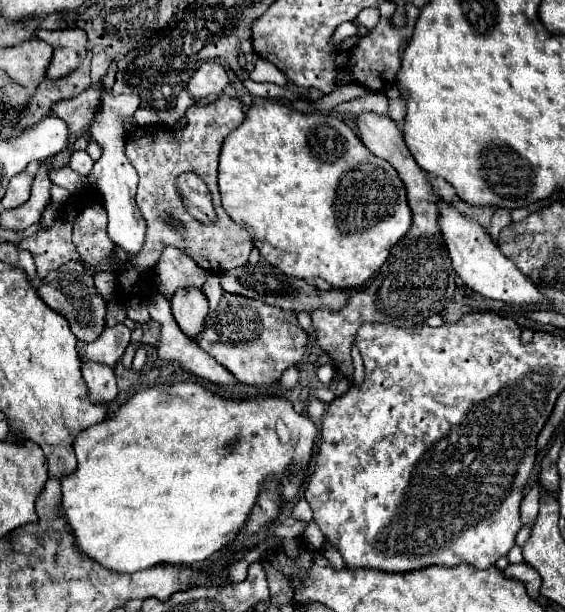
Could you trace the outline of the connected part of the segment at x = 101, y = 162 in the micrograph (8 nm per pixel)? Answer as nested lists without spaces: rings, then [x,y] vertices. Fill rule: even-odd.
[[[102,93],[98,113],[94,115],[92,125],[90,125],[92,139],[100,145],[102,157],[94,163],[94,167],[88,175],[88,181],[92,187],[96,187],[96,191],[104,199],[104,207],[108,211],[108,235],[110,235],[110,239],[118,247],[128,251],[130,255],[134,255],[142,249],[142,241],[144,241],[144,233],[146,233],[146,225],[142,221],[142,215],[138,213],[136,203],[134,203],[138,173],[124,155],[124,145],[126,145],[124,123],[126,123],[126,117],[132,117],[138,107],[140,107],[140,97]]]

